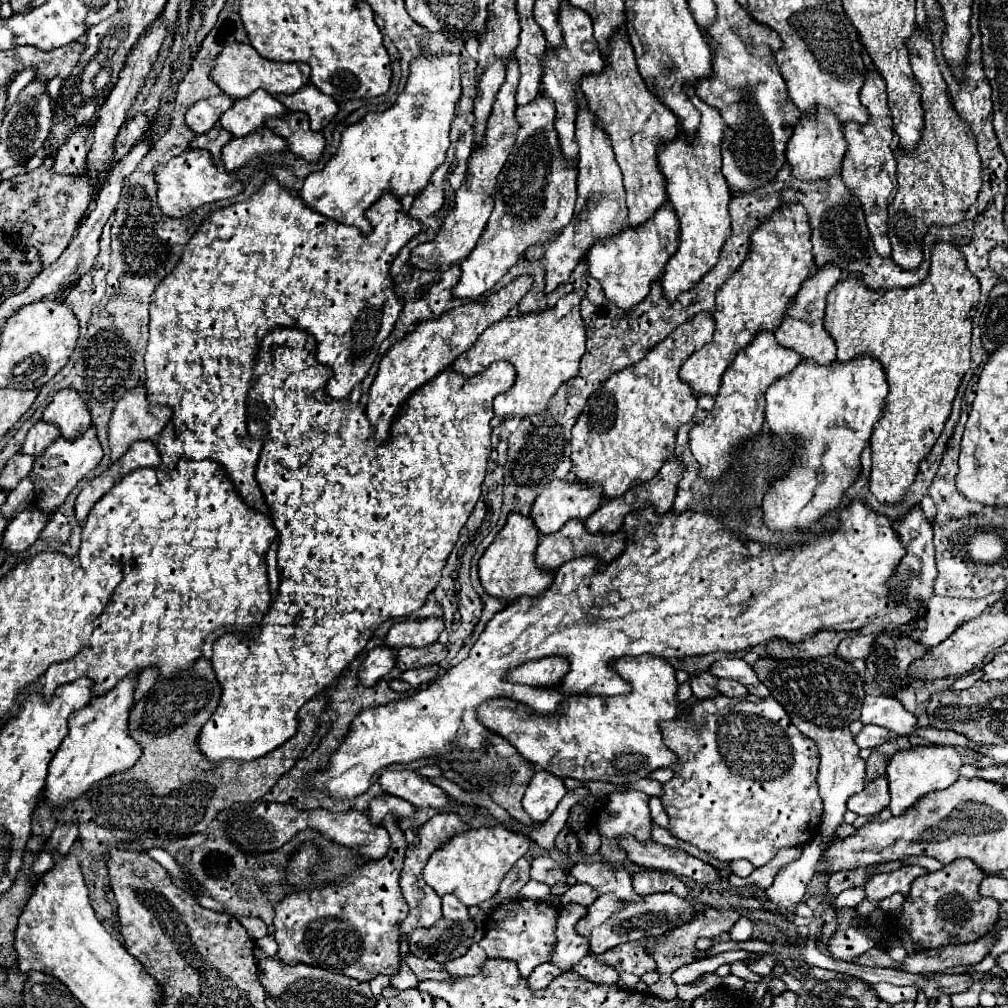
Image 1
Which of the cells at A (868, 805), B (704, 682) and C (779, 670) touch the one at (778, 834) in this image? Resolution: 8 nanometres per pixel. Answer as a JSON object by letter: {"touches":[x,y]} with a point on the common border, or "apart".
{"A":"apart","B":{"touches":[705,698]},"C":{"touches":[817,750]}}

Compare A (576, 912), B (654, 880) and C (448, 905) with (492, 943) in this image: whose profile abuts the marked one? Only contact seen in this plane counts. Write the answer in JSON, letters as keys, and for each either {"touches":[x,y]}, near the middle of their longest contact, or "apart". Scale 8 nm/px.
{"A":{"touches":[555,934]},"B":"apart","C":"apart"}

